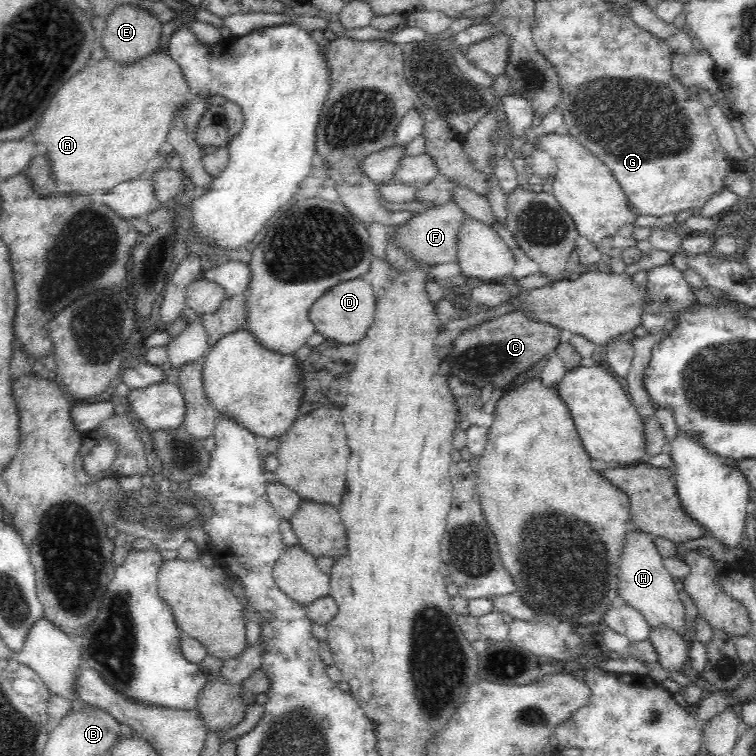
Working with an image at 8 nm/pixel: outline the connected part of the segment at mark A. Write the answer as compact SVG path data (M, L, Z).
M159 49L156 53L138 62L132 62L132 64L118 64L109 58L104 58L93 65L90 64L80 69L76 74L72 75L70 80L60 86L54 98L48 103L47 109L42 113L43 117L32 127L26 139L36 144L36 148L42 150L42 153L47 154L48 161L50 161L51 176L60 184L68 184L70 193L86 197L92 196L94 192L102 192L104 194L108 188L112 188L121 182L136 179L144 174L148 161L166 147L166 135L176 109L189 99L188 87L180 67L168 56L167 49Z

